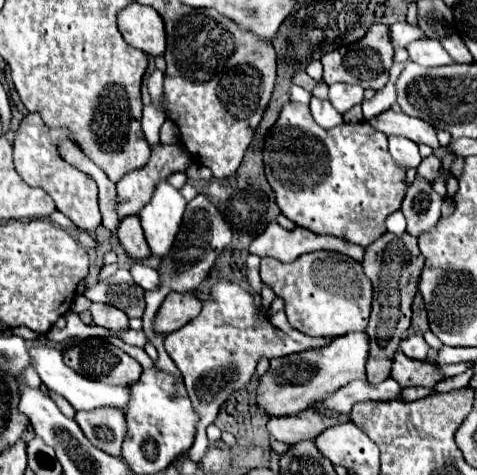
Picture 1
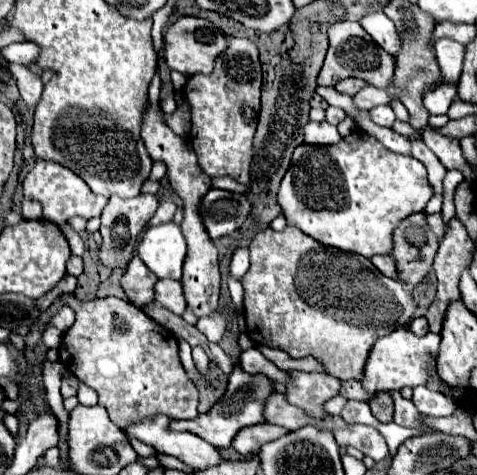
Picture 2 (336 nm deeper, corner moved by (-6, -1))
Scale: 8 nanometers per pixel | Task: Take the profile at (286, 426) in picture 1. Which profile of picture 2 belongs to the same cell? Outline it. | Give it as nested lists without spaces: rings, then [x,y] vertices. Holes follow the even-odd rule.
[[[258,424],[258,426],[246,426],[246,430],[240,430],[234,436],[232,448],[236,452],[240,452],[242,456],[250,456],[258,450],[260,444],[266,444],[270,440],[280,438],[282,434],[286,434],[286,430],[282,426],[272,426],[272,424]]]

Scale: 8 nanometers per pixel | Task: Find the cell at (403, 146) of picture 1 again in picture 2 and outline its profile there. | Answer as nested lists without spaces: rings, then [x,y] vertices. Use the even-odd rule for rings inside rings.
[[[376,106],[374,110],[370,110],[370,120],[376,122],[378,126],[392,126],[396,116],[390,106]]]

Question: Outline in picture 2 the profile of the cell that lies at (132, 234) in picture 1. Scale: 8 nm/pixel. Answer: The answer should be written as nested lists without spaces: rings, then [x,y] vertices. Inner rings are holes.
[[[134,256],[128,264],[128,270],[124,272],[124,276],[120,280],[120,286],[132,304],[136,304],[138,308],[144,308],[146,304],[154,302],[154,284],[156,282],[158,282],[158,278],[146,268],[146,264],[138,256]]]

